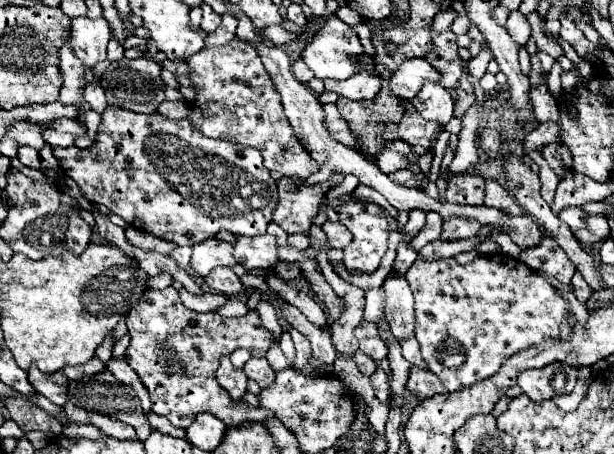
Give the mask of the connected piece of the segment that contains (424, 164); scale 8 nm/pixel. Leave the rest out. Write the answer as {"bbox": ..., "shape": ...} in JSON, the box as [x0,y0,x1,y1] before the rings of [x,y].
{"bbox":[417,149,434,187],"shape":[[[431,149],[425,155],[422,155],[417,163],[421,171],[425,172],[425,178],[422,180],[422,187],[425,187],[427,185],[427,177],[429,175],[429,170],[432,166],[433,158],[434,150]]]}

